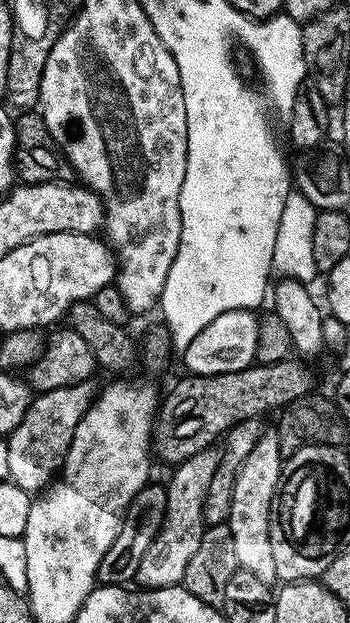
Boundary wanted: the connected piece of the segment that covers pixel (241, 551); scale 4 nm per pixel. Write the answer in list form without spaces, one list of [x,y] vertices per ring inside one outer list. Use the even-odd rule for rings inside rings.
[[[264,433],[243,459],[241,469],[233,485],[231,508],[226,525],[233,533],[233,549],[237,549],[237,561],[242,570],[256,574],[261,581],[274,584],[273,545],[269,537],[271,528],[271,502],[279,488],[279,475],[283,472],[284,459],[278,453],[278,437],[275,433]]]

